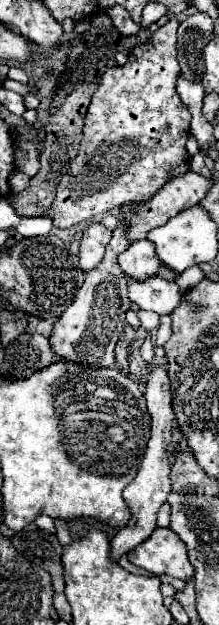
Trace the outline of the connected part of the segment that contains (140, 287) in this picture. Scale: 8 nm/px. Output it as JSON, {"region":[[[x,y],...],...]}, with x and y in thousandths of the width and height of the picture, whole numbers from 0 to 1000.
{"region":[[[580,445],[580,451],[598,483],[616,483],[644,496],[699,496],[726,506],[790,502],[790,496],[817,490],[817,483],[836,483],[854,470],[854,464],[817,461],[790,448],[680,445],[662,451],[616,451]]]}

